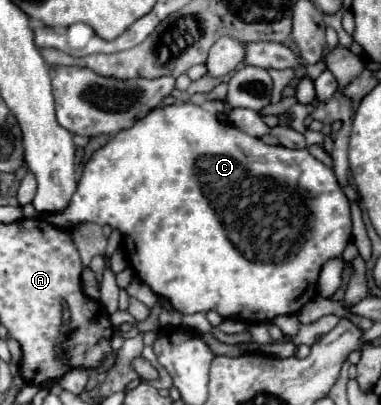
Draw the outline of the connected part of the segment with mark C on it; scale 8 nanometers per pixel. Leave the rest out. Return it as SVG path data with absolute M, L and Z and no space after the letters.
M191 102L159 106L159 108L151 110L145 118L137 120L131 128L121 130L115 136L111 136L105 146L101 146L99 150L95 150L91 154L91 158L83 170L83 176L77 184L77 192L73 194L67 210L49 214L47 222L57 228L73 228L81 222L95 222L101 226L109 224L111 228L115 228L123 234L123 248L127 252L131 268L135 268L135 272L137 272L137 278L143 280L157 296L167 298L175 310L179 310L183 314L217 310L223 318L235 318L245 324L271 322L271 318L275 318L279 314L297 314L309 300L315 298L315 284L317 284L321 266L329 258L341 256L351 238L349 202L335 178L333 168L325 166L317 158L313 158L307 150L289 150L285 146L267 146L259 138L253 138L253 136L237 130L231 124L219 122L215 114L203 110L201 106L195 106Z

